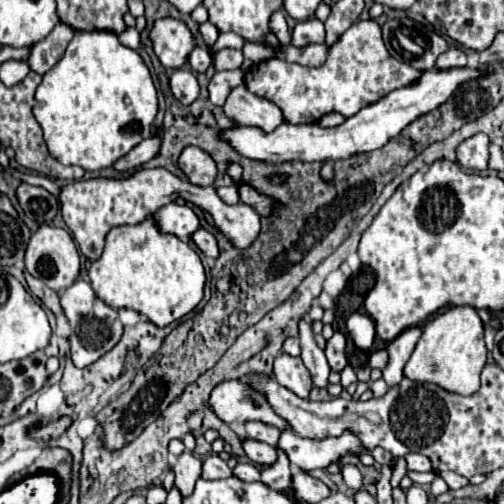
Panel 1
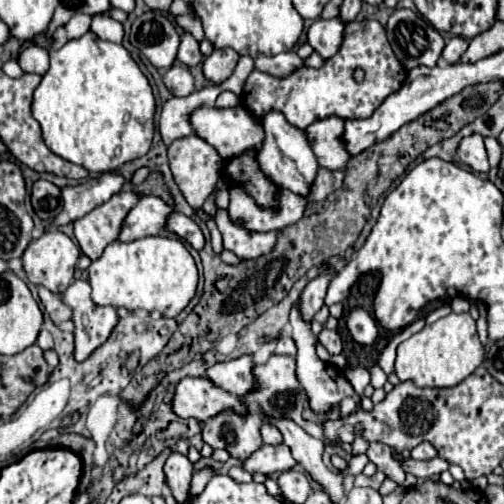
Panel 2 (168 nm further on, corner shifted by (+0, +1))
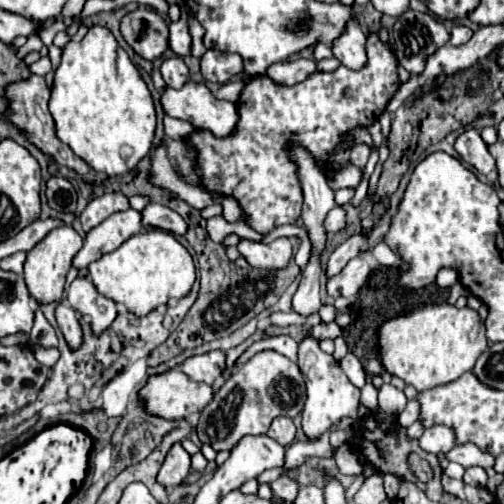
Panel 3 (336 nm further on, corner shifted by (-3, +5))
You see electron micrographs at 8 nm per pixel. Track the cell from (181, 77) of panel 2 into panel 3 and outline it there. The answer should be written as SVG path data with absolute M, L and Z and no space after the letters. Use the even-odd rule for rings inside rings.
M182 57L164 59L160 71L162 71L162 77L164 77L166 85L172 87L172 89L182 89L188 83L188 79L190 79L188 67L186 67L186 63L184 63Z

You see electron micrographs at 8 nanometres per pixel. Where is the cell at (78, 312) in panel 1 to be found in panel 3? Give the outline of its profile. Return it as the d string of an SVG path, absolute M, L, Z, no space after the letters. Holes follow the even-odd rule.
M76 277L68 287L66 299L80 315L90 317L94 335L100 335L110 325L110 319L106 319L108 317L106 313L108 309L114 311L114 303L108 299L102 299L88 277Z

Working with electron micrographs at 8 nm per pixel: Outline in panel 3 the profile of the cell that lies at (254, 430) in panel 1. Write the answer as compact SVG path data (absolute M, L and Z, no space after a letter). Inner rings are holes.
M276 417L268 429L268 437L272 437L274 441L278 441L280 445L288 447L292 441L294 441L294 433L296 433L296 427L292 423L292 419L288 417Z

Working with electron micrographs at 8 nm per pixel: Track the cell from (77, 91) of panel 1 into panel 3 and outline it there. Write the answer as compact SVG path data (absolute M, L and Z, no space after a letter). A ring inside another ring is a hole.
M96 25L84 35L82 41L68 41L64 45L60 65L54 71L52 95L48 105L54 117L58 139L66 143L94 171L102 171L106 175L124 175L132 171L152 147L156 131L156 111L152 95L138 69L130 61L128 53L118 45L114 35L106 27Z

